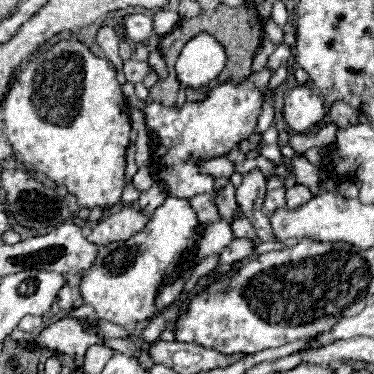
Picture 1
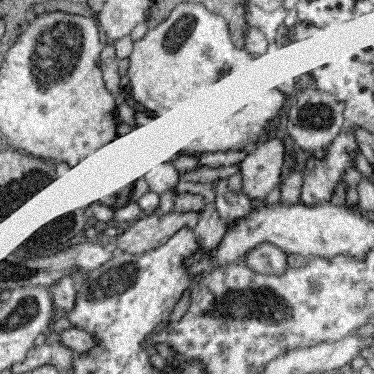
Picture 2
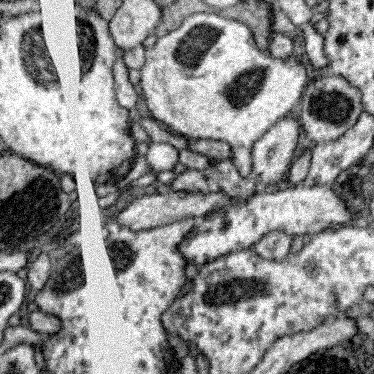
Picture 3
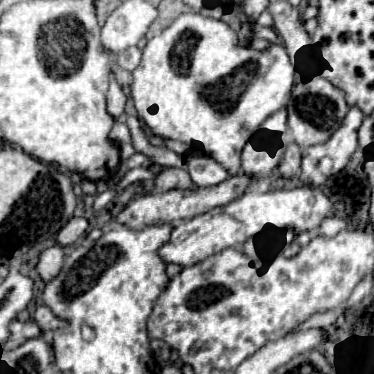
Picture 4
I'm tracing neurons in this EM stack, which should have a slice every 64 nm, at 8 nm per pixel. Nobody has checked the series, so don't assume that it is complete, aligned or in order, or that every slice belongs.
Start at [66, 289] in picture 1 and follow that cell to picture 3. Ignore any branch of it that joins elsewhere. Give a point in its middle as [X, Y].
[39, 270]

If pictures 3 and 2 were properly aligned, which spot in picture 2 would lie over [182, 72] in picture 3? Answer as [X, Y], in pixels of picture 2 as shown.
[165, 61]

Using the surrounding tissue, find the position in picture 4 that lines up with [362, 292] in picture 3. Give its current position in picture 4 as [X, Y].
[352, 294]

